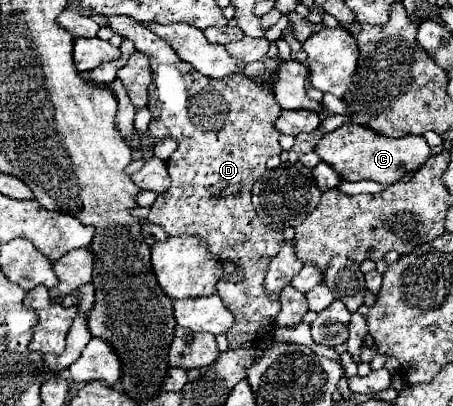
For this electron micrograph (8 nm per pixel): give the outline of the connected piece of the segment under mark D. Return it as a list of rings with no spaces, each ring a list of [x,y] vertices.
[[[106,17],[108,27],[130,39],[140,53],[146,53],[150,57],[152,67],[152,83],[148,89],[148,109],[150,109],[150,125],[148,135],[156,141],[172,137],[178,141],[176,153],[166,161],[166,169],[170,175],[170,187],[156,197],[156,201],[150,207],[148,221],[160,225],[168,237],[182,237],[182,235],[194,235],[200,237],[206,245],[206,249],[216,255],[222,263],[232,261],[236,267],[242,265],[242,271],[236,269],[234,275],[224,275],[222,281],[218,281],[218,295],[222,303],[230,309],[234,315],[234,325],[228,329],[226,337],[230,341],[232,349],[238,349],[240,345],[248,341],[258,341],[258,327],[270,325],[272,317],[278,315],[280,303],[270,301],[264,293],[262,281],[268,269],[268,263],[272,255],[278,253],[284,245],[284,237],[280,231],[270,231],[262,225],[258,219],[252,201],[250,201],[250,189],[260,179],[260,175],[266,169],[266,161],[272,155],[280,155],[282,147],[278,143],[280,131],[274,129],[276,115],[282,111],[280,105],[274,101],[274,95],[270,89],[256,85],[250,77],[224,77],[224,79],[208,79],[200,75],[190,63],[184,63],[178,59],[178,55],[170,49],[166,41],[156,37],[150,29],[146,29],[142,23],[136,23],[132,17]]]

